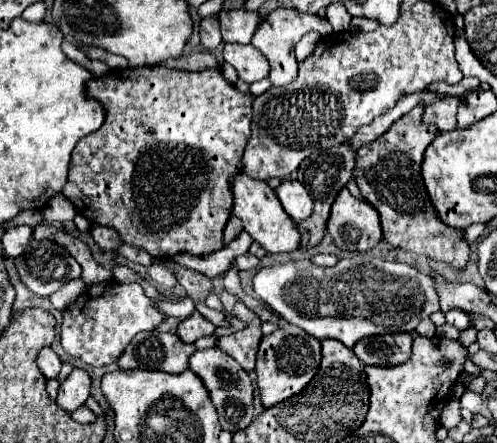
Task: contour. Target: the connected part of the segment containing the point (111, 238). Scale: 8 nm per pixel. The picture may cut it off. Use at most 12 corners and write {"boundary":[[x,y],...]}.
{"boundary":[[94,224],[90,234],[102,250],[120,246],[120,236],[108,226]]}

